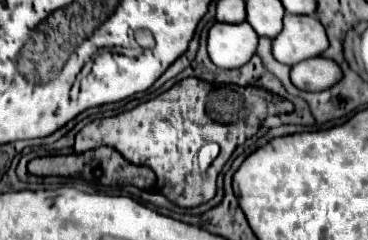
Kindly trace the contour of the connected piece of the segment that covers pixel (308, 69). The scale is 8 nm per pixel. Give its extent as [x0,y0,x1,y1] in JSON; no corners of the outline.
[291,57,341,91]

